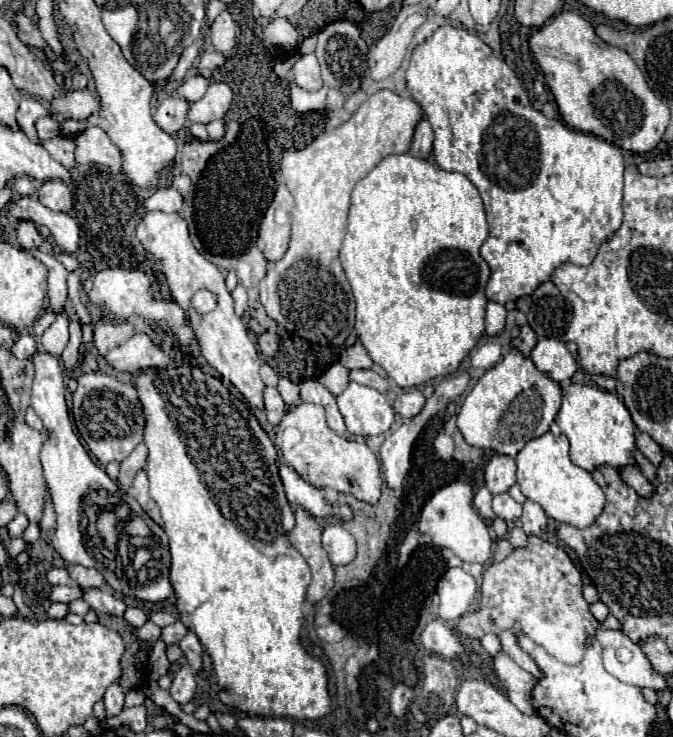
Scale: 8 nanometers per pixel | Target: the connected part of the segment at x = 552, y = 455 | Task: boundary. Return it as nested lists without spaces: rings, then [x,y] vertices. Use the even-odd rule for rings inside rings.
[[[546,432],[544,436],[530,440],[516,456],[516,478],[522,494],[528,500],[538,502],[550,518],[574,528],[586,528],[594,524],[596,518],[602,514],[606,498],[602,494],[602,488],[592,480],[590,472],[570,462],[568,448],[570,446],[564,434],[554,436],[552,432]]]

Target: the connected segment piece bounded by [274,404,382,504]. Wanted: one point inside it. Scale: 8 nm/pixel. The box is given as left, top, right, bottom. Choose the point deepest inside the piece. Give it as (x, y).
(321, 457)

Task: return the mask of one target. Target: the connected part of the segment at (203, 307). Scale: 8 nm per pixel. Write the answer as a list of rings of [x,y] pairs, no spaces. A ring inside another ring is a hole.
[[[198,290],[192,296],[192,306],[194,306],[196,314],[208,314],[210,310],[216,308],[216,294],[210,290]]]

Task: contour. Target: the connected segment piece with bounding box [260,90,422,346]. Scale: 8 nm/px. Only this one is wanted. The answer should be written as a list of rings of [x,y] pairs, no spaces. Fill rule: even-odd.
[[[380,90],[372,94],[356,114],[332,132],[324,132],[314,138],[302,150],[288,150],[280,160],[280,174],[292,192],[296,206],[292,210],[292,240],[288,252],[274,264],[270,264],[264,280],[260,282],[260,302],[266,314],[276,320],[280,330],[294,332],[300,338],[320,346],[342,346],[354,328],[354,296],[350,284],[342,272],[338,250],[348,232],[350,192],[354,184],[364,178],[382,158],[390,154],[404,154],[410,150],[416,122],[422,118],[422,110],[414,100]]]

